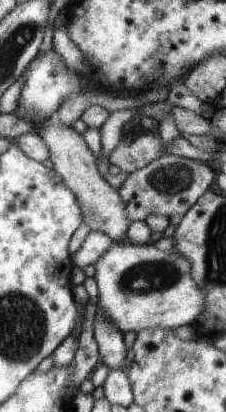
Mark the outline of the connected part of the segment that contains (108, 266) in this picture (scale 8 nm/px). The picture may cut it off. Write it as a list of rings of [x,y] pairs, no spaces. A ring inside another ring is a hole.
[[[124,240],[112,242],[112,245],[94,262],[94,276],[97,287],[96,306],[100,314],[107,317],[119,333],[159,327],[172,329],[177,326],[190,324],[204,312],[207,298],[191,276],[191,263],[181,254],[172,250],[157,250],[153,244],[137,245]]]

